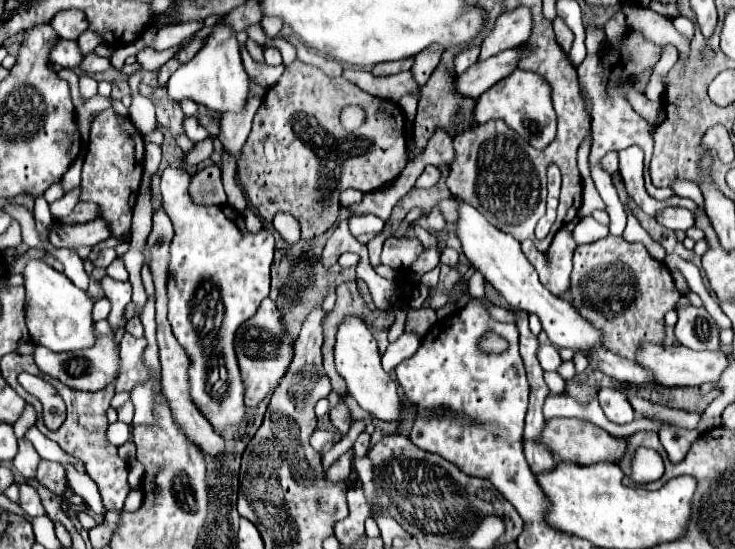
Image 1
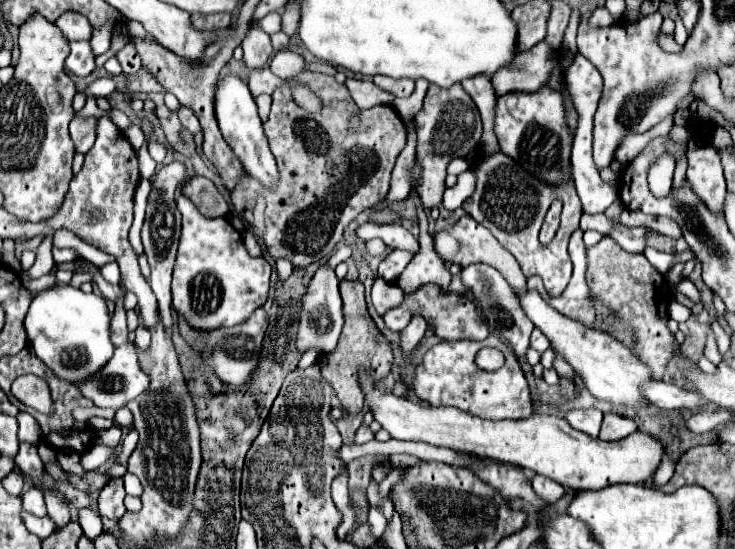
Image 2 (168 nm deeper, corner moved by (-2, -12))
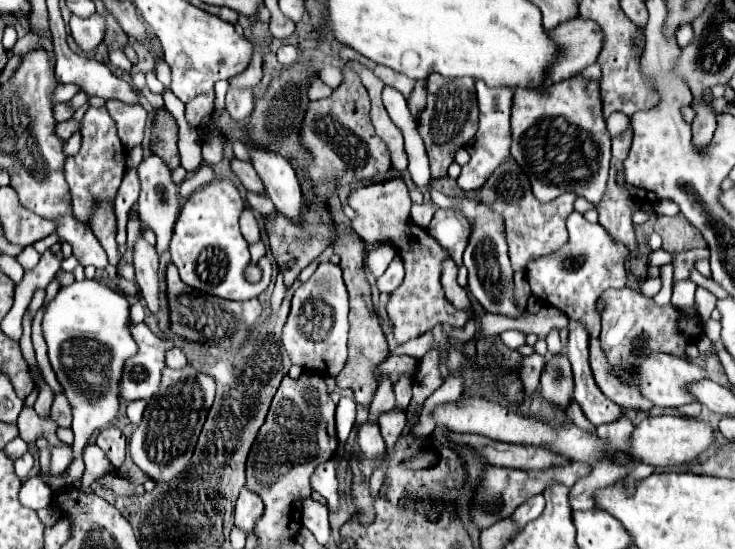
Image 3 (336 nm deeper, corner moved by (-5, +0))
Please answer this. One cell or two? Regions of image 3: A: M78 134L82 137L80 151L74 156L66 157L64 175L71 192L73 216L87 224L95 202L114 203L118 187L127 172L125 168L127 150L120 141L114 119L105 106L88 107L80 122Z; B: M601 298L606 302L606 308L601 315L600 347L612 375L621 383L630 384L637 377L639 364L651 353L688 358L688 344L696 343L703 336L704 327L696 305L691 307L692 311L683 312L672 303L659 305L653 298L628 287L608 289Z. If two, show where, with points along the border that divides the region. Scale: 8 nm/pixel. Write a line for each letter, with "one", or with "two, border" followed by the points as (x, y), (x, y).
A: one
B: one

